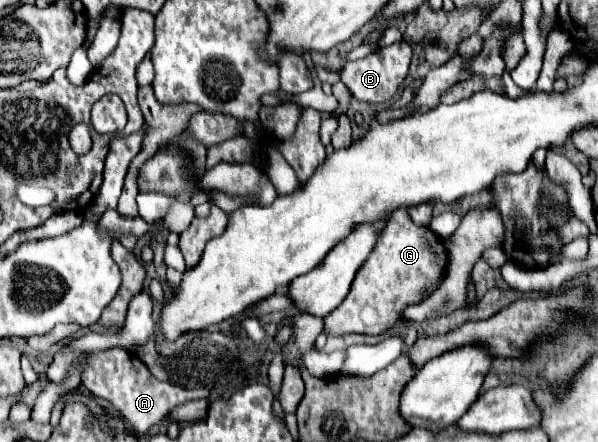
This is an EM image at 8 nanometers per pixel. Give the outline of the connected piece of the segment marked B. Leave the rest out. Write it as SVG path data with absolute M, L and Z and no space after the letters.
M400 41L400 43L392 43L388 47L382 47L376 53L366 55L364 59L358 59L354 63L346 63L340 79L352 91L352 95L358 101L366 101L366 103L384 103L388 99L394 97L396 89L400 87L400 83L404 81L404 77L408 75L408 67L412 61L412 47L408 41Z

